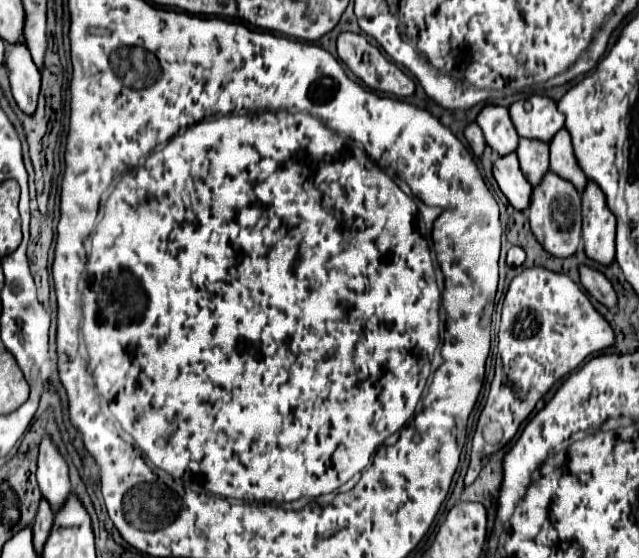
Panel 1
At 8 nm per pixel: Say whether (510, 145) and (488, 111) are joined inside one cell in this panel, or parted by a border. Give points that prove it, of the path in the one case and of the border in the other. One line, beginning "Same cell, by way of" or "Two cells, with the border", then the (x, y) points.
Same cell, by way of (490, 136)

